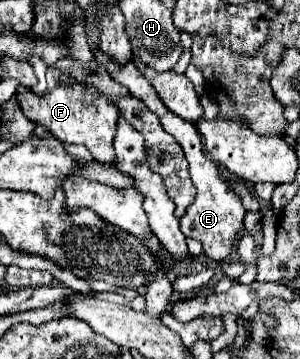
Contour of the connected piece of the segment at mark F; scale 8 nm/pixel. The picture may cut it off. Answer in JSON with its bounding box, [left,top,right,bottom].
[18,86,118,162]

